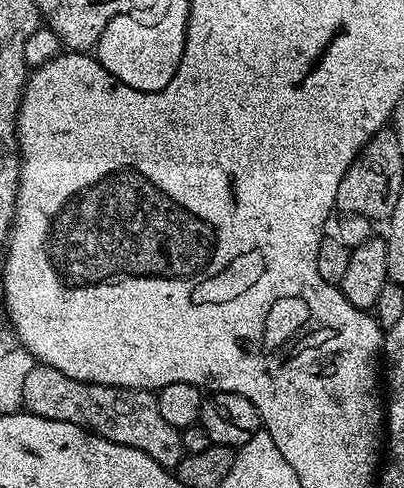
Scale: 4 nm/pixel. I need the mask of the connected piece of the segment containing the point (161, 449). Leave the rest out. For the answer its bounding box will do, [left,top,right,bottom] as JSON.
[22,365,184,469]

